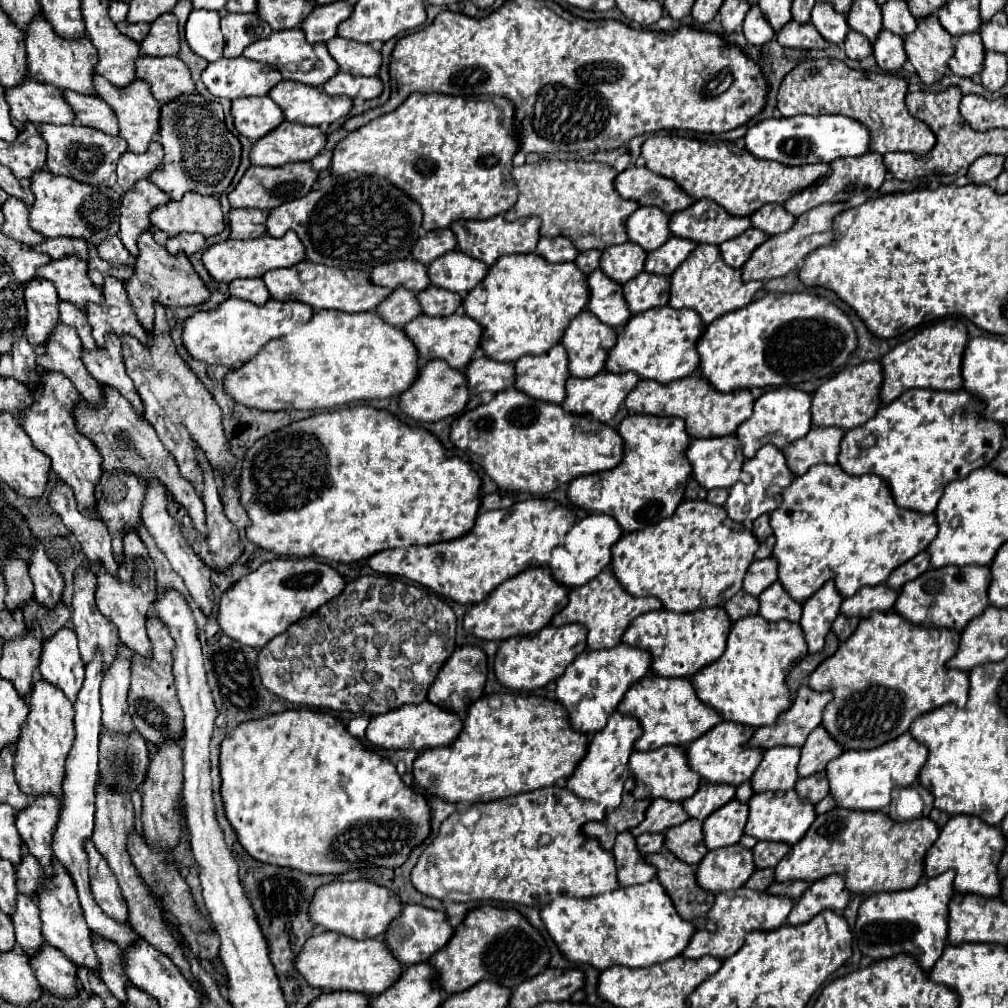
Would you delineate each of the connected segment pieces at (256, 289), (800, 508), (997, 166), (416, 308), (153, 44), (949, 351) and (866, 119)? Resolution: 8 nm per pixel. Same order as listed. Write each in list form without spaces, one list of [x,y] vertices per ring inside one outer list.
[[[255,278],[255,280],[233,280],[229,284],[229,292],[231,292],[231,296],[249,300],[249,302],[253,302],[257,306],[265,304],[271,298],[271,294],[269,294],[263,278]]]
[[[817,464],[811,472],[797,476],[787,492],[783,492],[783,504],[771,514],[771,528],[777,538],[773,556],[779,562],[779,582],[793,600],[801,602],[813,596],[827,580],[833,580],[845,598],[853,596],[863,586],[877,586],[885,582],[895,568],[923,552],[939,530],[935,514],[899,508],[883,478],[875,474],[849,476],[839,468],[839,464]]]
[[[987,154],[977,158],[969,168],[969,172],[975,178],[973,184],[989,184],[991,180],[995,180],[1003,172],[1003,162],[1005,156],[997,156],[997,154]]]
[[[397,288],[387,300],[383,300],[377,306],[377,312],[381,312],[383,318],[387,318],[389,324],[393,326],[405,326],[413,318],[417,318],[423,308],[417,300],[417,294],[407,288]]]
[[[163,14],[155,24],[147,40],[141,42],[141,54],[145,56],[177,56],[179,54],[179,28],[175,14]]]
[[[943,318],[925,326],[911,340],[897,344],[889,354],[881,358],[883,364],[883,388],[881,400],[883,404],[891,404],[909,388],[931,388],[931,390],[959,390],[963,388],[961,376],[961,360],[963,350],[967,346],[967,326],[957,318]]]
[[[807,58],[797,68],[793,68],[777,96],[777,108],[783,116],[795,114],[843,114],[855,120],[861,120],[871,130],[871,150],[879,154],[887,152],[915,152],[925,156],[935,146],[937,138],[931,128],[915,120],[907,106],[907,80],[897,74],[875,74],[875,72],[859,72],[849,68],[845,62],[833,58]]]

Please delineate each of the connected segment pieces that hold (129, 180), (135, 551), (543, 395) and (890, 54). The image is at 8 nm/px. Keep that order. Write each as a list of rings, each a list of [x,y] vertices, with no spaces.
[[[159,142],[151,144],[145,154],[131,154],[125,152],[117,166],[119,186],[127,192],[135,188],[135,182],[149,178],[149,174],[163,162],[163,146]]]
[[[137,532],[125,534],[125,564],[119,566],[119,576],[109,576],[103,568],[99,568],[97,580],[97,608],[115,624],[121,644],[125,644],[133,654],[151,658],[151,640],[145,630],[145,620],[149,606],[155,600],[155,568]]]
[[[557,344],[541,356],[523,356],[515,362],[515,386],[535,400],[561,404],[565,400],[565,382],[569,380],[569,358],[563,344]]]
[[[881,30],[873,42],[873,56],[877,60],[877,66],[883,72],[901,70],[903,62],[907,60],[905,50],[903,50],[903,38],[889,30]]]

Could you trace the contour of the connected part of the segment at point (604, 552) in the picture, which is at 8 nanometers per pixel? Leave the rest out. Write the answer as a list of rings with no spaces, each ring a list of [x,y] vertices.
[[[589,514],[579,520],[565,536],[565,544],[557,546],[547,566],[551,568],[557,582],[563,582],[567,588],[577,588],[593,580],[603,568],[611,564],[611,546],[623,536],[621,526],[607,514]]]

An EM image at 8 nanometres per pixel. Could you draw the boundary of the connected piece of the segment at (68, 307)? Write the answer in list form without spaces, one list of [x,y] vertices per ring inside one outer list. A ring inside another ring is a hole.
[[[61,302],[59,304],[59,310],[61,310],[61,322],[63,324],[67,324],[67,326],[73,326],[73,328],[77,328],[79,332],[81,332],[81,338],[83,338],[83,348],[85,350],[95,350],[97,348],[97,344],[95,342],[87,342],[87,340],[91,340],[91,334],[89,334],[89,330],[91,330],[91,326],[89,326],[89,322],[87,322],[87,316],[85,316],[85,312],[83,310],[79,310],[77,306],[73,306],[73,304],[67,304],[67,302]]]

